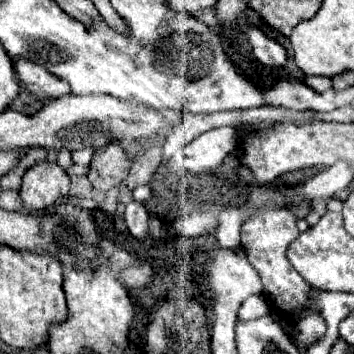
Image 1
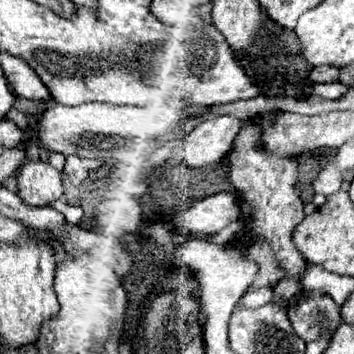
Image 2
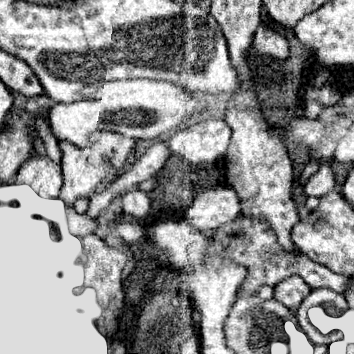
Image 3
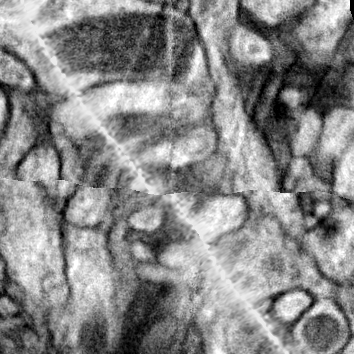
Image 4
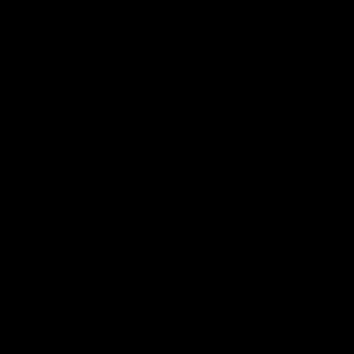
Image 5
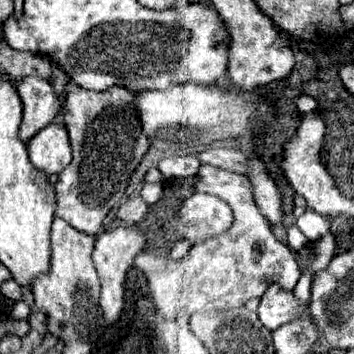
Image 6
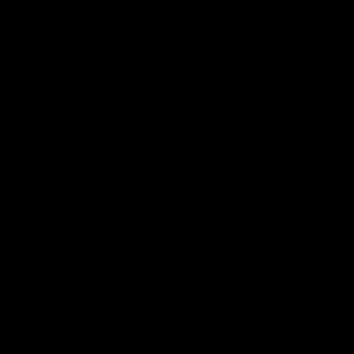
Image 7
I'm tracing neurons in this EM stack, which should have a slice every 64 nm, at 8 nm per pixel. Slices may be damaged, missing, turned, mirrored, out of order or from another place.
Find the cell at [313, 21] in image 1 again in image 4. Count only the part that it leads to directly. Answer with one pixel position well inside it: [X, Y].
[320, 32]

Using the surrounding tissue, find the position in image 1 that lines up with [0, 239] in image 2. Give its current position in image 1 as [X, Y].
[5, 234]

